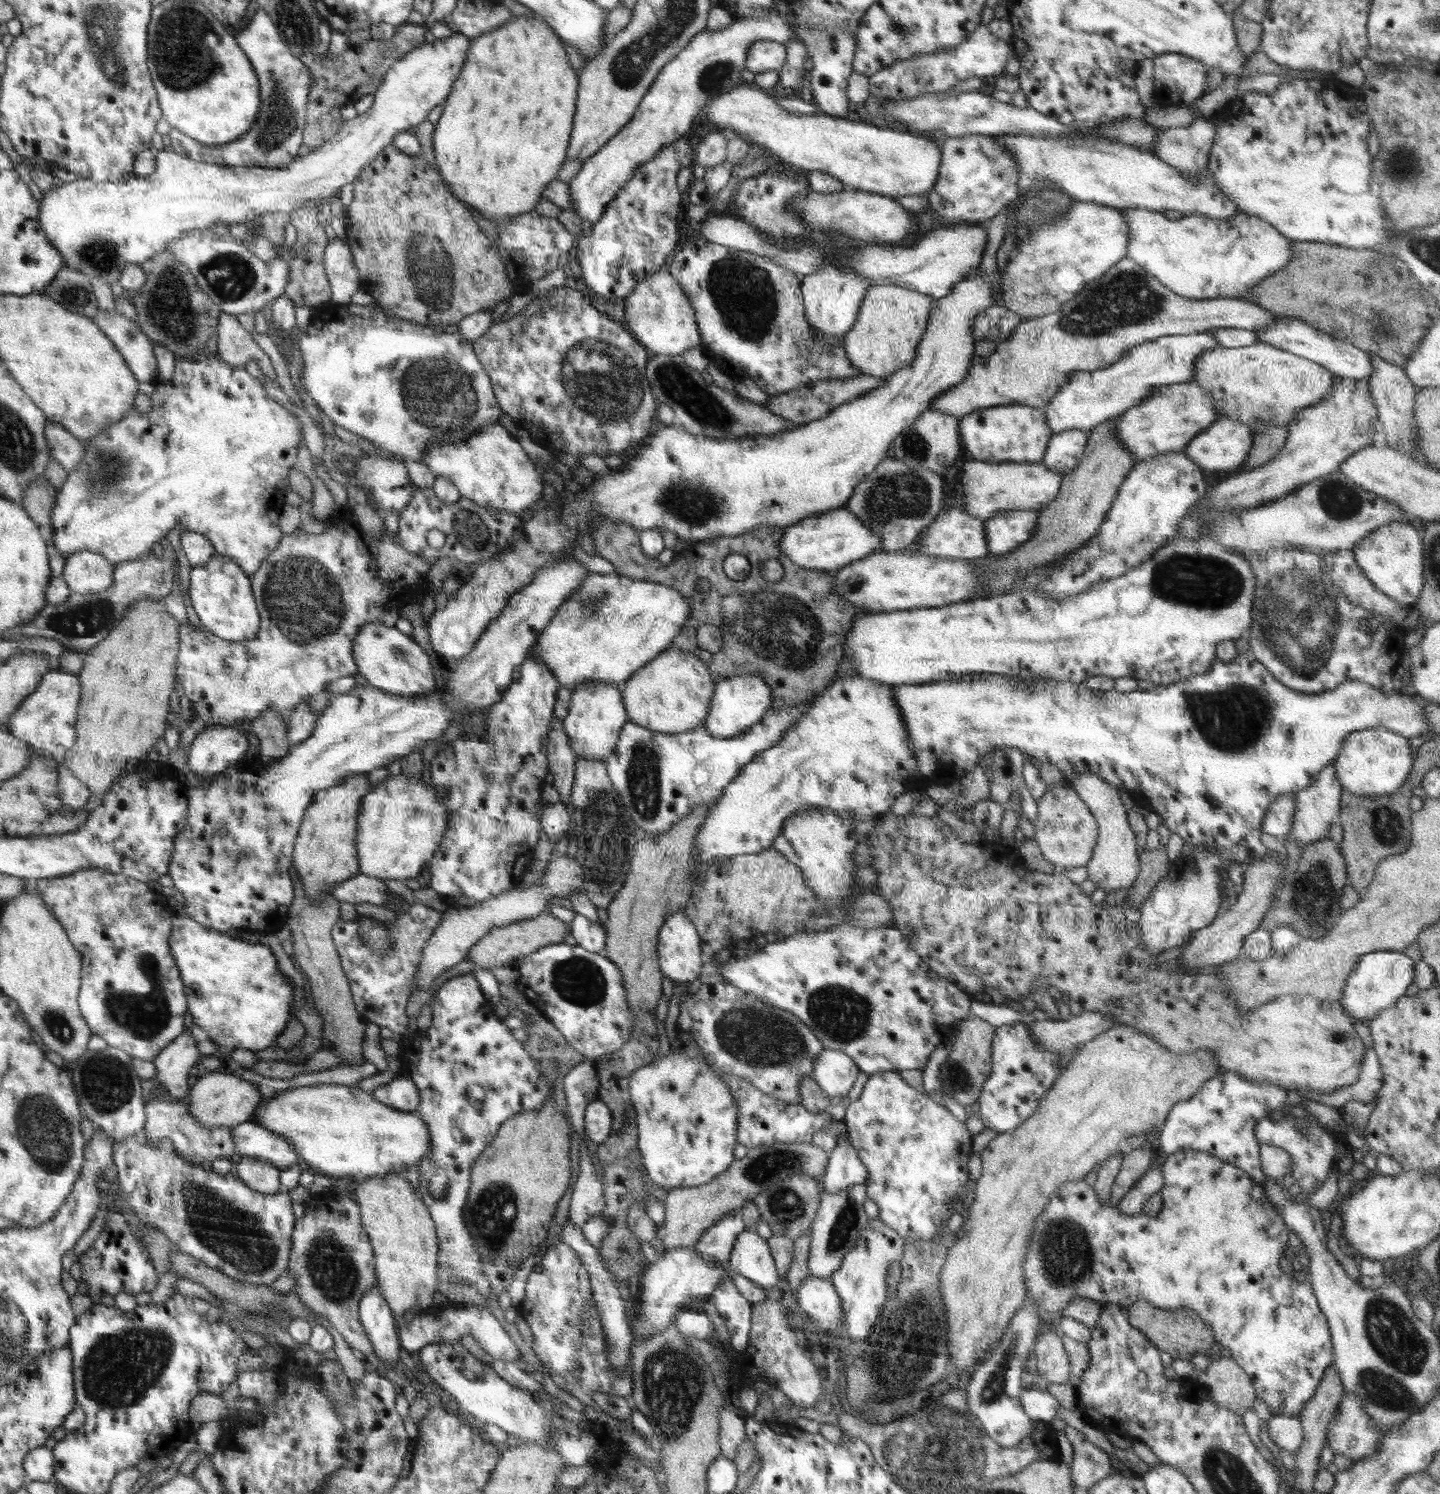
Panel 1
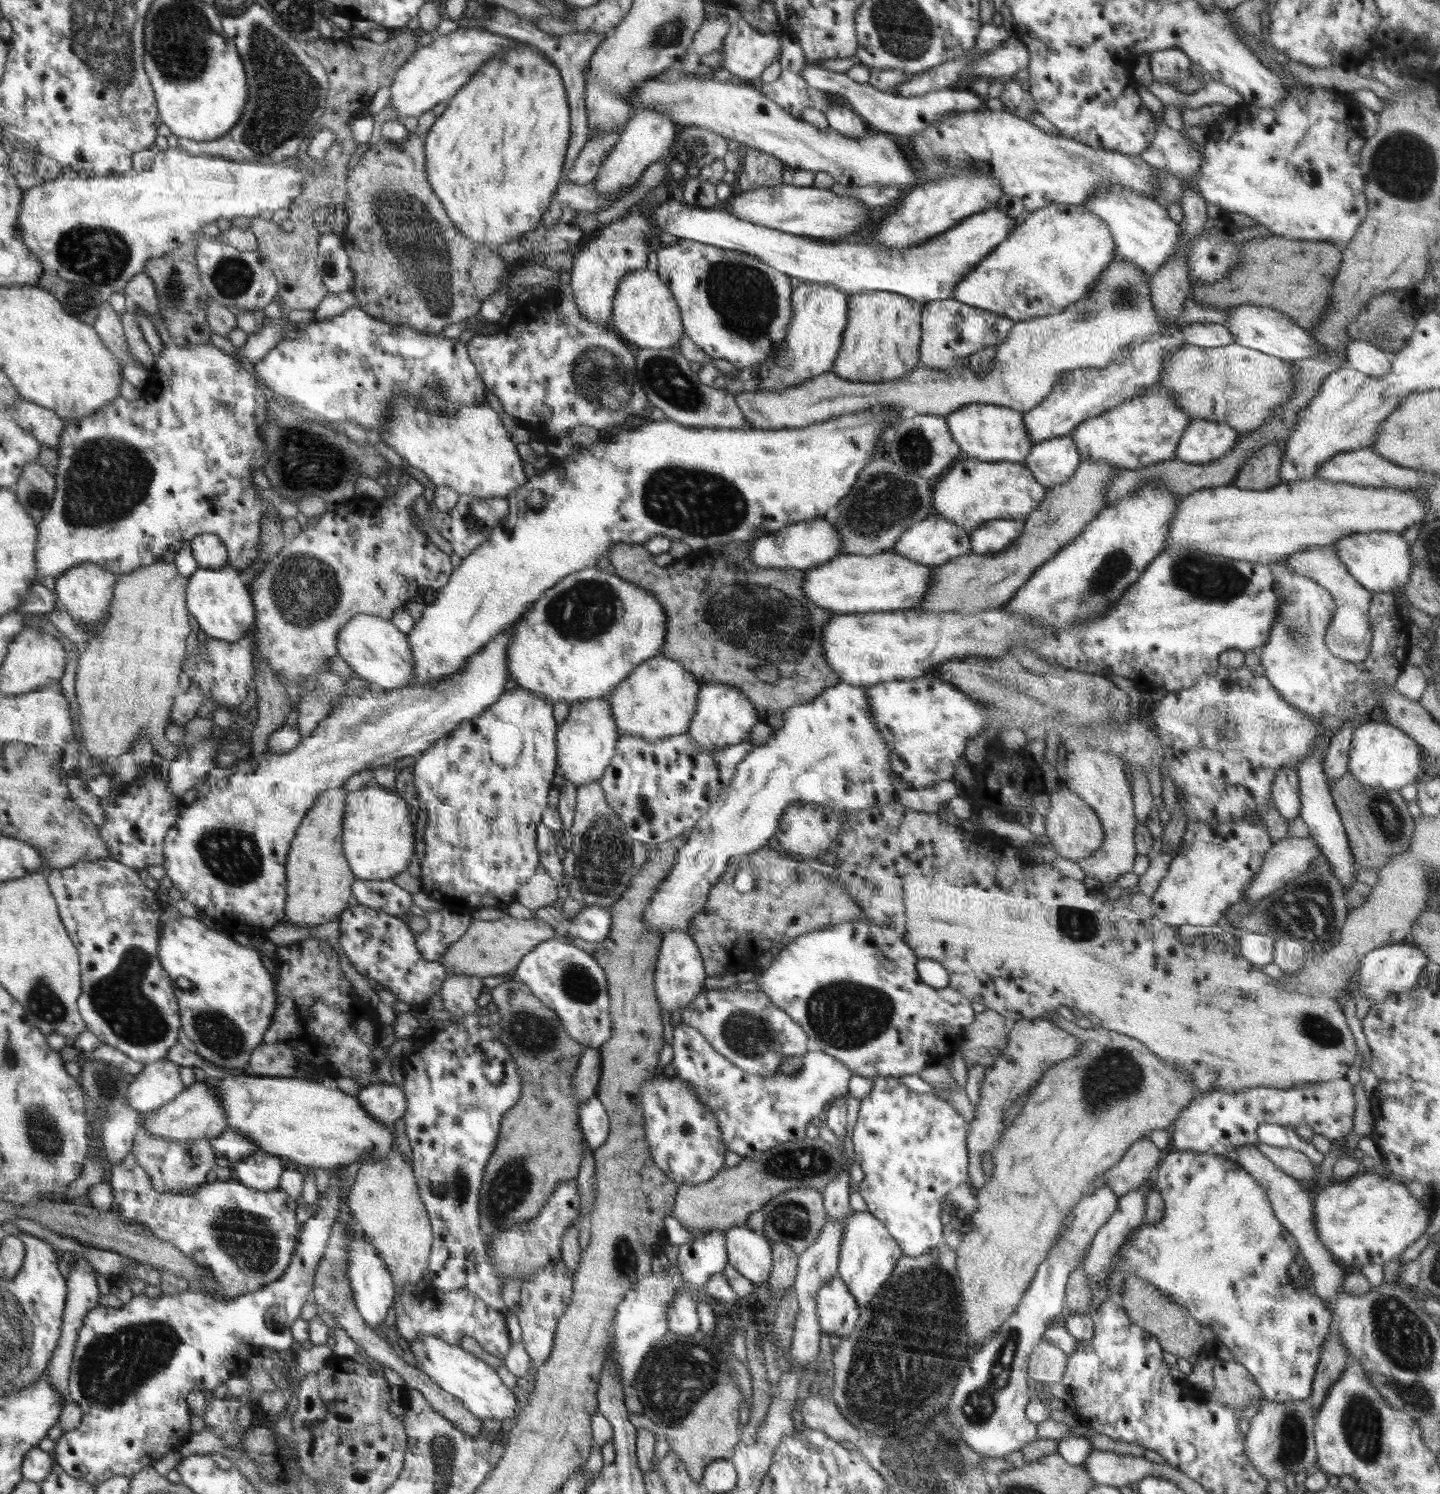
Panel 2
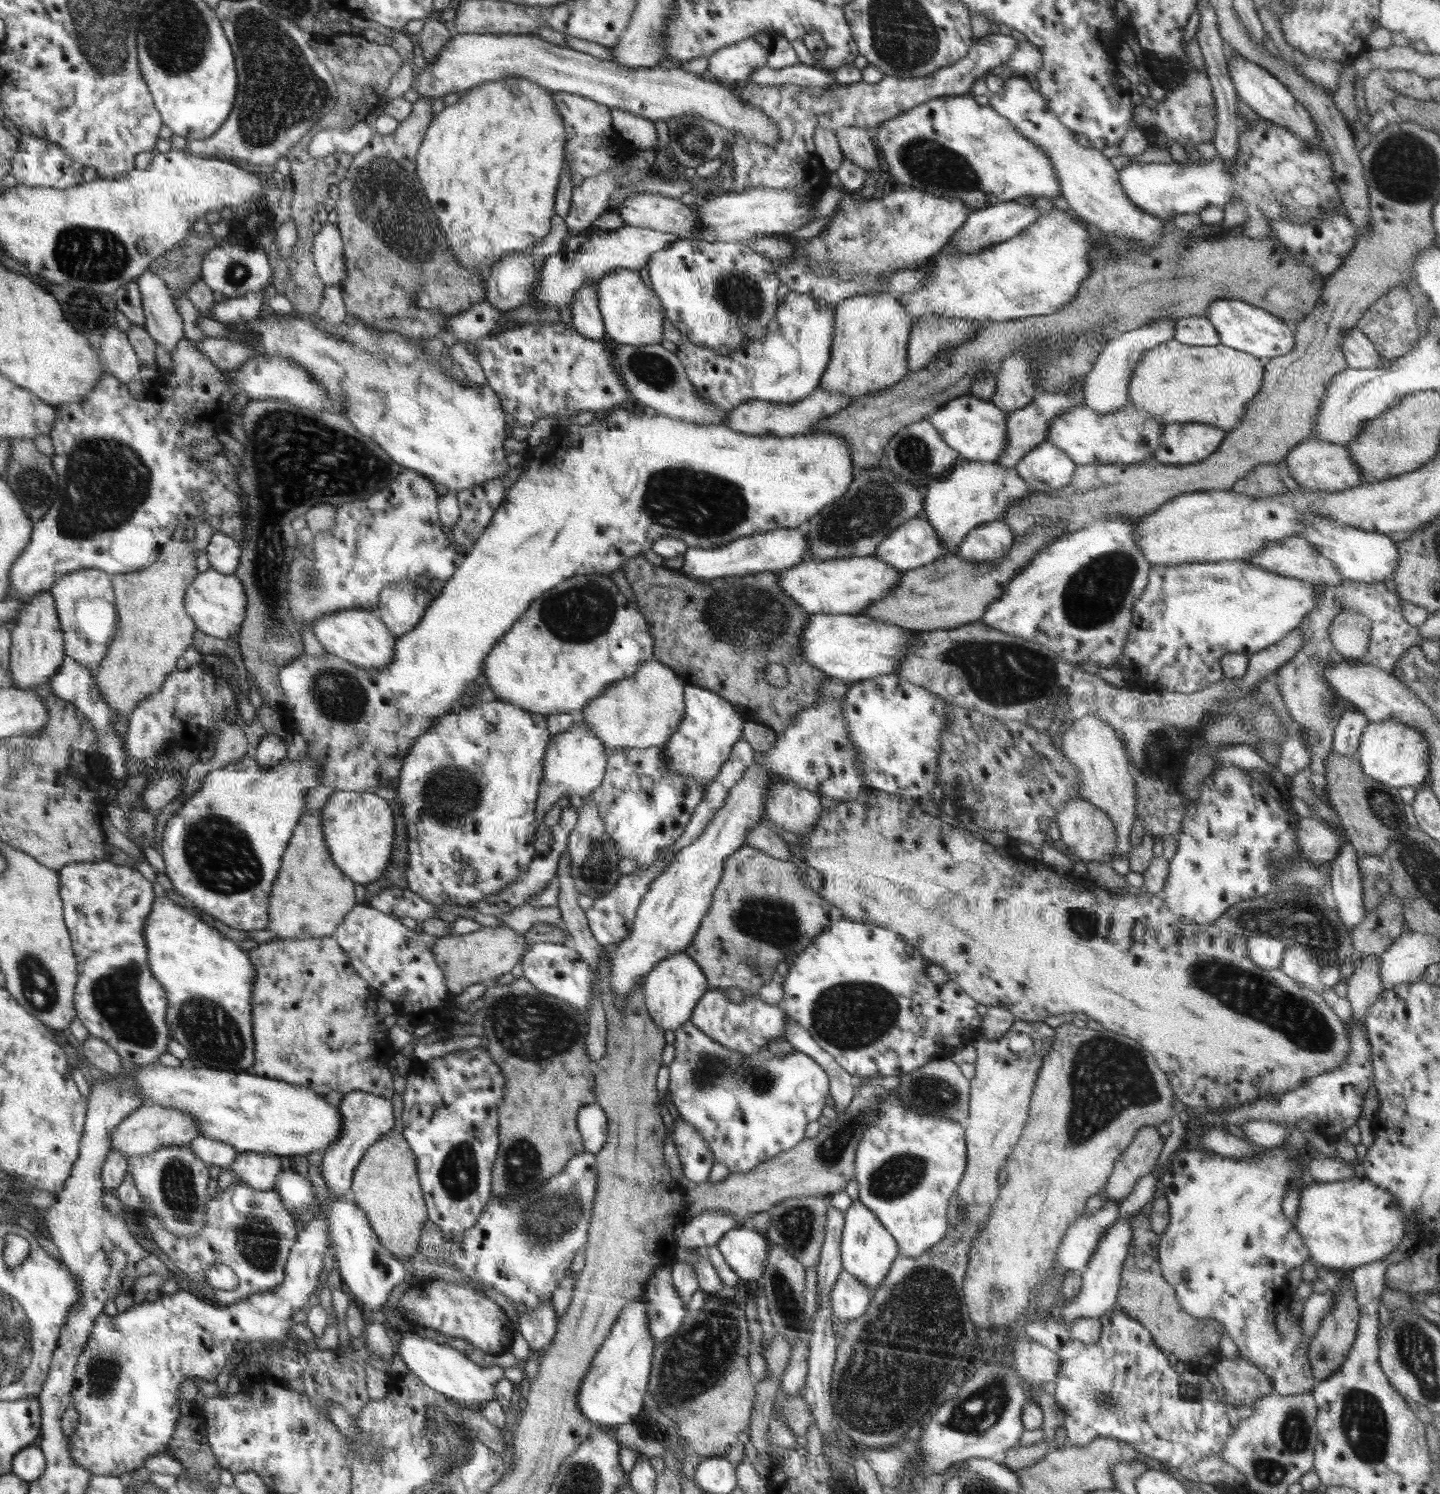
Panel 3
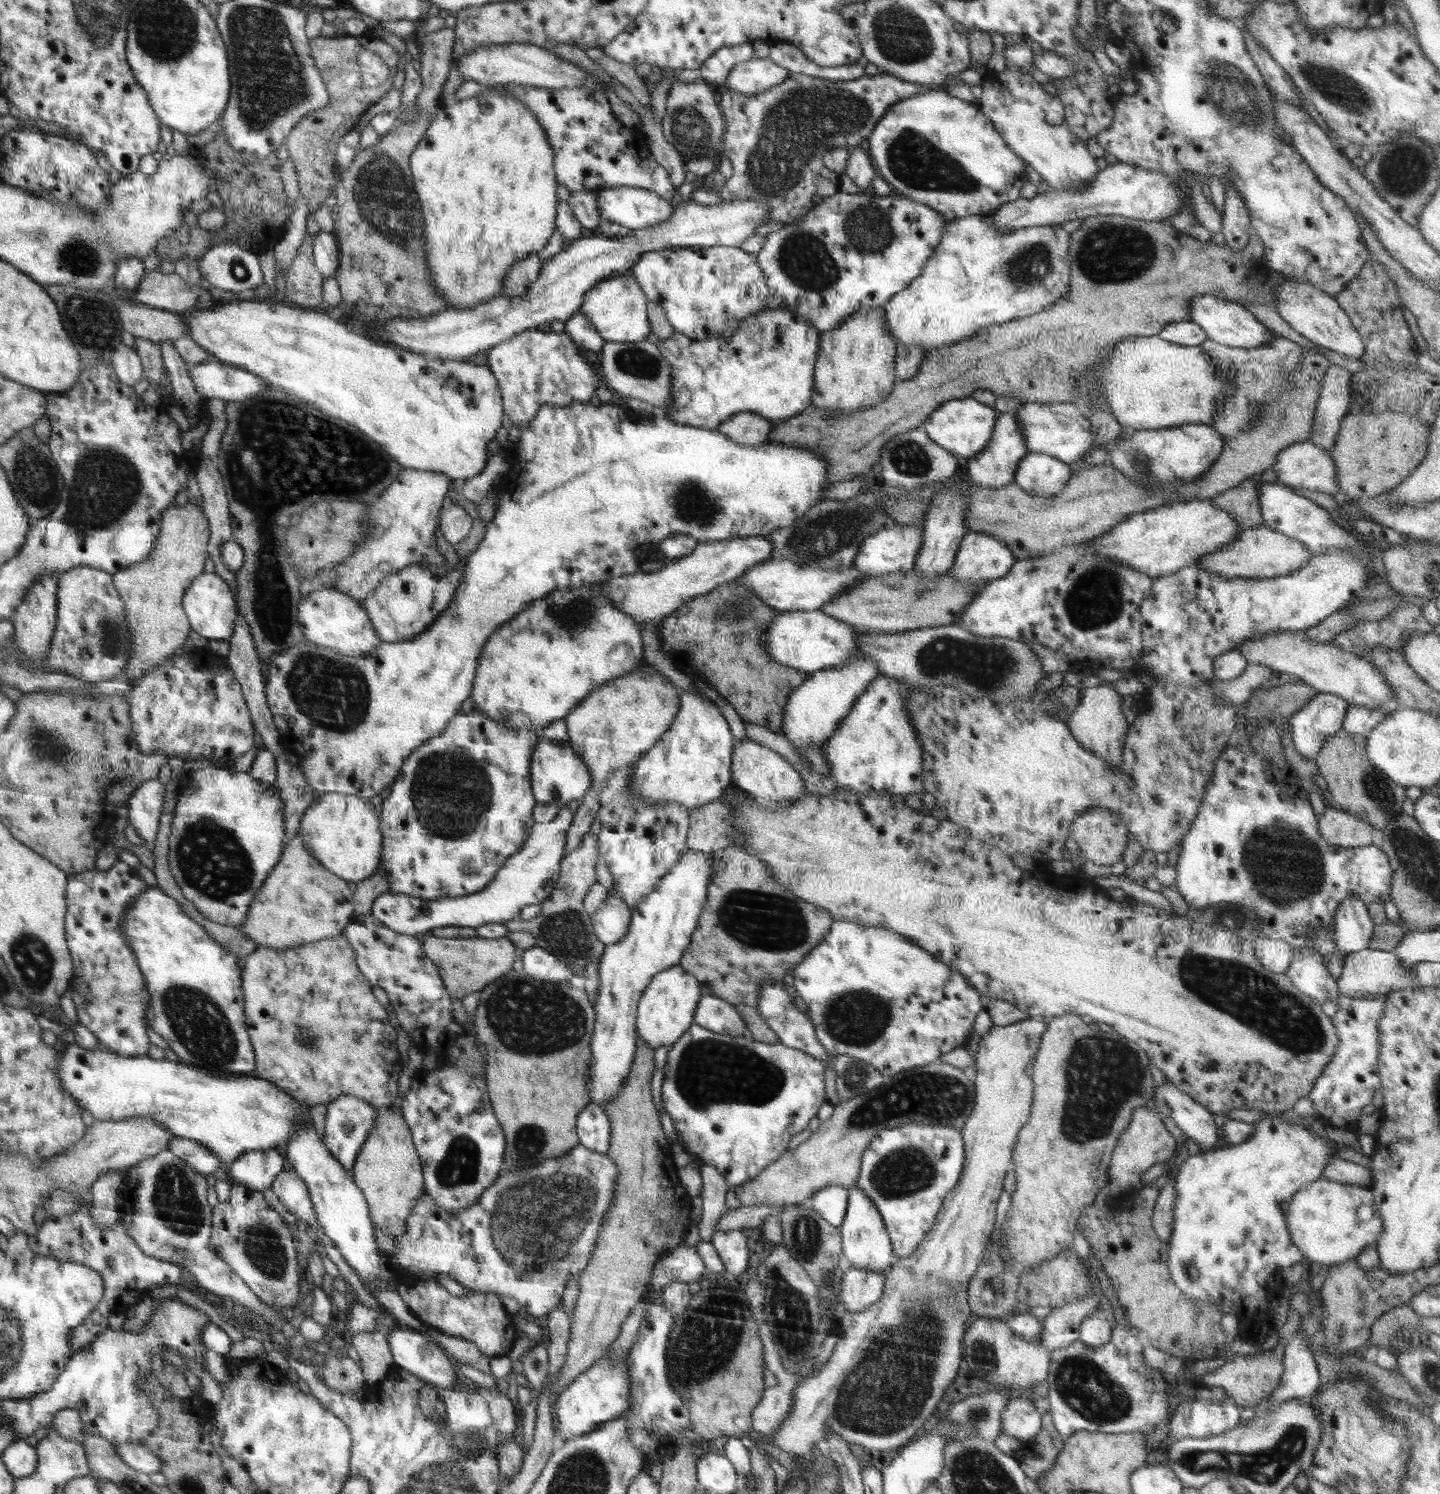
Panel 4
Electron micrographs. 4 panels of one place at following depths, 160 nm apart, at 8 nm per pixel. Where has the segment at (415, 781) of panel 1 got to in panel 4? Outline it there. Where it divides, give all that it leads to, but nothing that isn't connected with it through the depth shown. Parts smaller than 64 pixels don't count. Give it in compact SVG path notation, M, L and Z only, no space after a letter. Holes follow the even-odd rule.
M340 792L319 794L301 816L299 834L304 837L306 847L312 855L317 857L321 864L326 864L326 869L344 880L357 883L372 877L379 868L382 859L383 833L382 830L378 830L378 816L374 814L372 806L364 797Z

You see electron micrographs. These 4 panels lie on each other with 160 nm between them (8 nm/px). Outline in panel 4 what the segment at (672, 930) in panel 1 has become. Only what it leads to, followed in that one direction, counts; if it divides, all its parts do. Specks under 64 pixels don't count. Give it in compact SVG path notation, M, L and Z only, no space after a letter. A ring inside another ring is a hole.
M680 964L654 975L637 1006L637 1038L654 1050L672 1046L696 1021L696 1010L702 995L701 981Z

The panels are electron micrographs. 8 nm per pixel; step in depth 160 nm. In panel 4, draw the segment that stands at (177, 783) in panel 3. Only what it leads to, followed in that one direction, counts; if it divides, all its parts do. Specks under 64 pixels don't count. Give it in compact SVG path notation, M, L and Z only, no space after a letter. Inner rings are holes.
M156 778L143 783L128 800L126 823L133 826L145 844L152 844L157 839L164 799L165 784Z

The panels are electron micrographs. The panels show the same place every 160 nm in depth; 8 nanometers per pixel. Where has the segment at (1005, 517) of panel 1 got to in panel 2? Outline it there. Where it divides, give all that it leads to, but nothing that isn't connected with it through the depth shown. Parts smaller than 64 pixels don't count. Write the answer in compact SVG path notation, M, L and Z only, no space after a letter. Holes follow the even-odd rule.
M996 519L983 523L970 534L971 552L990 555L1003 551L1022 534L1025 521Z

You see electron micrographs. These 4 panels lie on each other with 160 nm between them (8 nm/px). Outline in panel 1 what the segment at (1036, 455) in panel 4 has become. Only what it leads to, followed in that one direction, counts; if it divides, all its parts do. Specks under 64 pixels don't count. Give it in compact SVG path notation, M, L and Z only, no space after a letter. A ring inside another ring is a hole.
M1073 428L1053 434L1040 461L1048 468L1067 475L1077 467L1079 460L1083 457L1089 433L1090 430Z

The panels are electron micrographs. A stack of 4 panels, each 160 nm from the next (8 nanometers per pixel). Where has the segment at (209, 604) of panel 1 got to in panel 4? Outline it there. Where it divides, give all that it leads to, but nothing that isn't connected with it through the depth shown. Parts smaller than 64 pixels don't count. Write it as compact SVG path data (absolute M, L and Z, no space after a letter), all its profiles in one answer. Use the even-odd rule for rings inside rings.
M213 571L197 576L192 586L188 588L184 597L184 610L190 618L190 625L194 632L205 639L229 640L236 634L237 622L240 618L237 596L232 587L226 584L224 577L218 576Z

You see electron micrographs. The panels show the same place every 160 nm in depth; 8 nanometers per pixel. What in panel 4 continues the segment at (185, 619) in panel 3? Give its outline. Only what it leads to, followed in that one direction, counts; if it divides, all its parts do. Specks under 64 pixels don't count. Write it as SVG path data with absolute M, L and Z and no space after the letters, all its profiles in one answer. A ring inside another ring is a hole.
M199 502L183 506L173 504L162 514L160 538L150 558L134 563L113 573L113 583L125 604L126 621L132 633L133 650L126 664L123 680L132 686L146 672L156 670L166 663L170 654L182 646L192 626L188 626L184 614L184 597L197 576L204 575L205 562L209 558L208 517Z

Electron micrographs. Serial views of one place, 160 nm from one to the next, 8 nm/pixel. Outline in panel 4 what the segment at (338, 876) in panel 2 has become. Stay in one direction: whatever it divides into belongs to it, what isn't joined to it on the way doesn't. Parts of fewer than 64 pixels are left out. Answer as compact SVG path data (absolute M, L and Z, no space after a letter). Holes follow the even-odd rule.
M298 830L297 835L283 847L281 860L276 863L260 890L254 895L246 918L239 929L256 942L257 946L284 950L343 934L344 928L348 926L355 910L356 894L348 888L348 881L321 865L317 857L314 857L306 847L305 839Z

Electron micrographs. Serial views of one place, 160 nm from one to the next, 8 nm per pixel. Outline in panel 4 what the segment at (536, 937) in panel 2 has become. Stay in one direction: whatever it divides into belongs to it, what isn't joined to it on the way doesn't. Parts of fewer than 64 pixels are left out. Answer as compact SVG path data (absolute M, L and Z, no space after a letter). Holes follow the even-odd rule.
M425 935L421 941L426 956L439 968L449 993L459 999L472 992L481 991L493 980L508 974L512 971L512 964L516 958L516 945L507 937L486 939L476 936L445 939Z

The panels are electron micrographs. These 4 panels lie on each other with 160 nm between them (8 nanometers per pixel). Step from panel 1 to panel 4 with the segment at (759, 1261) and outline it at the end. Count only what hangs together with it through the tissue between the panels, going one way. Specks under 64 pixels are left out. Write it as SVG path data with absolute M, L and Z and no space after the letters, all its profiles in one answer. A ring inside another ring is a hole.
M716 1231L713 1234L711 1243L722 1259L726 1272L740 1274L748 1268L748 1264L752 1266L748 1241L746 1231Z

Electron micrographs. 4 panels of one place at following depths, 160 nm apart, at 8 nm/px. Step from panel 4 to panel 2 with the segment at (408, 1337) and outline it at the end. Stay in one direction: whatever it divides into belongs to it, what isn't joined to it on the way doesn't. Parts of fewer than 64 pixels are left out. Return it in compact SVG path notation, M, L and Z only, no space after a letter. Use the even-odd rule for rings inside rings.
M424 1335L409 1344L409 1349L416 1359L416 1367L425 1372L442 1390L457 1396L460 1402L478 1419L494 1418L516 1420L520 1407L516 1395L508 1388L497 1373L480 1358L465 1352L459 1344L453 1345L434 1335Z

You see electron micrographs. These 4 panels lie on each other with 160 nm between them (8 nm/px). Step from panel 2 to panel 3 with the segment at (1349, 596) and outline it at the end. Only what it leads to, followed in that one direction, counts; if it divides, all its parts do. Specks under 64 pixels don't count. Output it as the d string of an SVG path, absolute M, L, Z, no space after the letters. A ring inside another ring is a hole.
M1289 536L1278 540L1277 543L1270 543L1268 547L1261 548L1257 555L1252 555L1248 560L1244 561L1247 561L1248 564L1265 568L1270 572L1316 585L1334 586L1344 580L1336 570L1334 563L1322 556L1318 549L1302 536ZM1348 609L1334 618L1328 629L1328 638L1344 660L1362 662L1370 642L1370 628L1369 618Z

